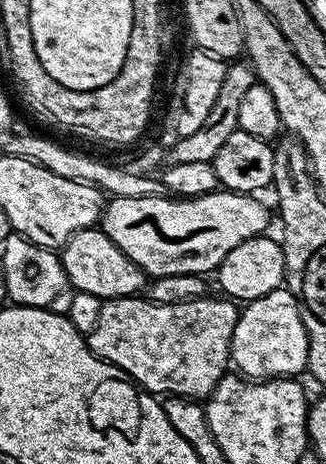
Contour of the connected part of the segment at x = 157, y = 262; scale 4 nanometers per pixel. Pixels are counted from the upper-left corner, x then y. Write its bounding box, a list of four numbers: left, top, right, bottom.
[99,191,269,278]

